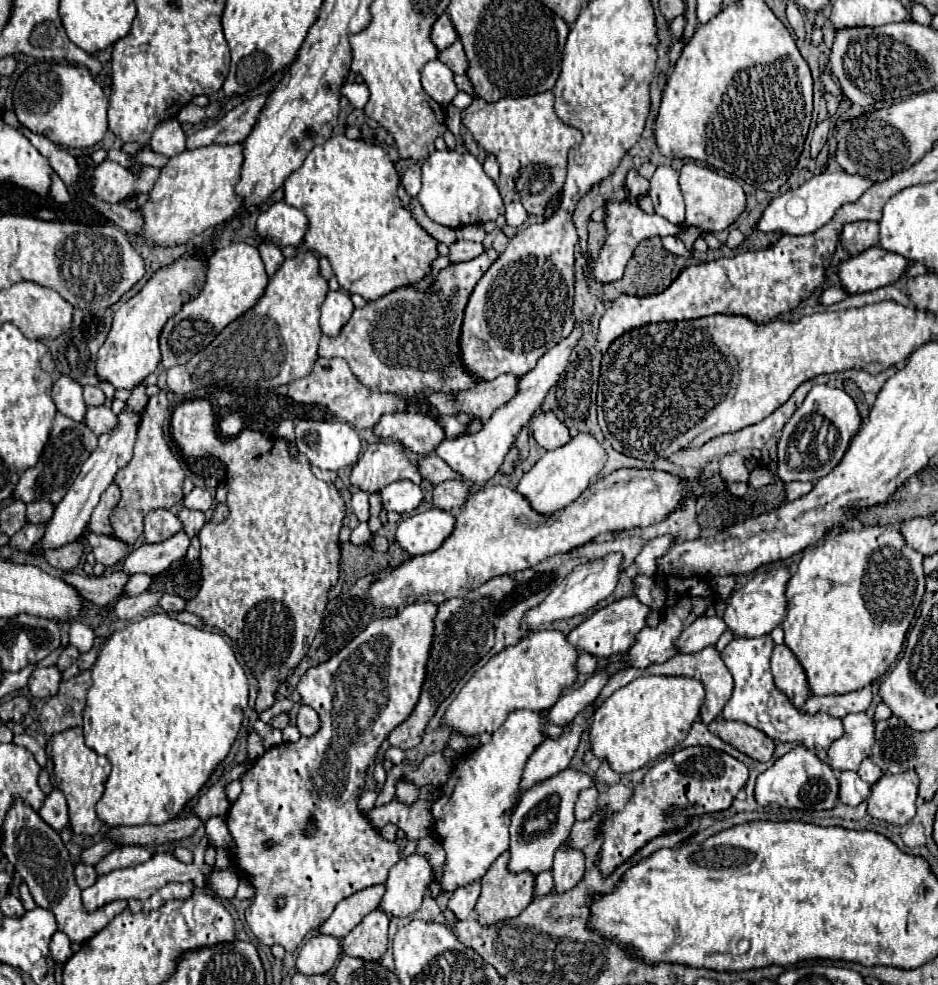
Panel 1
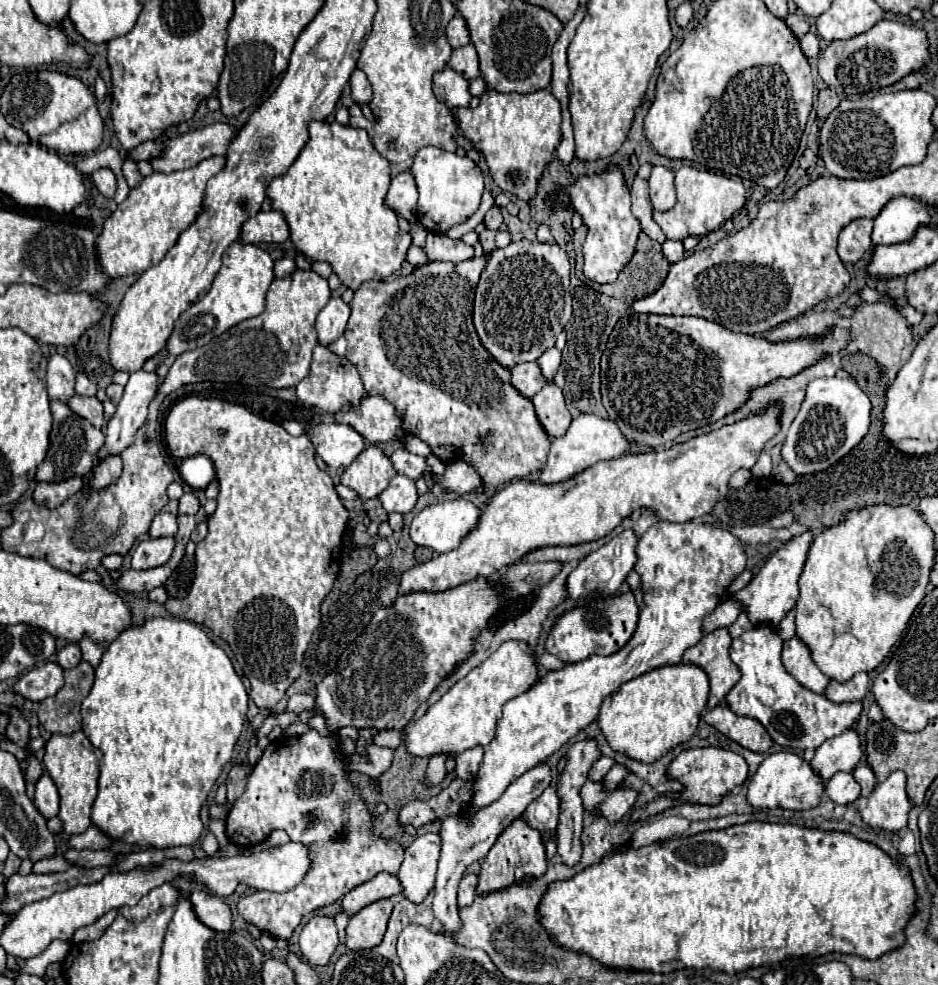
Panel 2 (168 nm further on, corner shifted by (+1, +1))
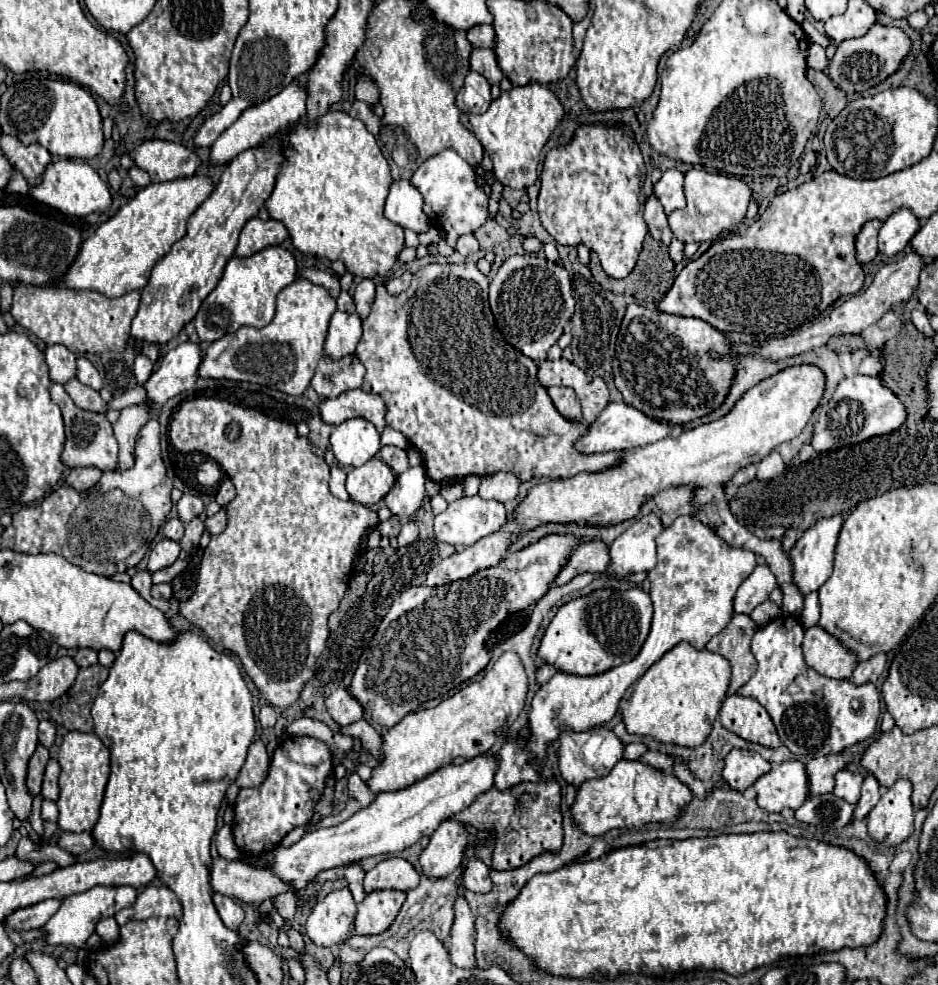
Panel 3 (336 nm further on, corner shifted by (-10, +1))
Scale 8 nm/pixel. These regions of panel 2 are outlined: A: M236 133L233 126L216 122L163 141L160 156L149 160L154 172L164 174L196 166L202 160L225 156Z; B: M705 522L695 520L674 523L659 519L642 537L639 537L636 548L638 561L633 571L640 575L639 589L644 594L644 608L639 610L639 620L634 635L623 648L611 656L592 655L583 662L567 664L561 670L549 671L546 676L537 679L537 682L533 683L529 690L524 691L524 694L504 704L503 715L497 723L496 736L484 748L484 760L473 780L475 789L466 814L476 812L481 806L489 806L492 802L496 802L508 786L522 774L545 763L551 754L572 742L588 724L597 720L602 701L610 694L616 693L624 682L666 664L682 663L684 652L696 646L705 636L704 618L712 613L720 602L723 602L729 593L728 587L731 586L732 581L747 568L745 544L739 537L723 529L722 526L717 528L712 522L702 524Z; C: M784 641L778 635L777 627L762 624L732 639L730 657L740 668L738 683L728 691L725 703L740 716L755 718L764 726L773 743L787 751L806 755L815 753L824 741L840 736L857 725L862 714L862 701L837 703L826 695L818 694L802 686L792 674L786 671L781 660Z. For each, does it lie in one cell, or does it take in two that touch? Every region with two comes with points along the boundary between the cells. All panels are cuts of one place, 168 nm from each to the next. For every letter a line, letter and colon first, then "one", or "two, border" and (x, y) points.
A: one
B: one
C: one

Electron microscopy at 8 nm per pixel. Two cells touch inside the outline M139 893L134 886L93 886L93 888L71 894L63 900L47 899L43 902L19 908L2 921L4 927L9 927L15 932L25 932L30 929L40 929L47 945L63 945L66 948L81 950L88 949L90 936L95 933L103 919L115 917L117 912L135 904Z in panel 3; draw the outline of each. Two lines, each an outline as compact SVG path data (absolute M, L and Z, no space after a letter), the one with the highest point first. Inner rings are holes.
M93 886L93 888L71 894L67 898L61 900L59 909L49 921L41 927L42 935L47 945L63 945L66 948L74 948L81 950L88 949L88 941L90 936L95 933L103 919L115 917L117 912L124 910L135 904L135 899L139 893L134 886Z
M47 899L43 902L19 908L2 921L4 927L9 927L15 932L25 932L30 929L41 929L49 921L49 918L57 912L61 900Z

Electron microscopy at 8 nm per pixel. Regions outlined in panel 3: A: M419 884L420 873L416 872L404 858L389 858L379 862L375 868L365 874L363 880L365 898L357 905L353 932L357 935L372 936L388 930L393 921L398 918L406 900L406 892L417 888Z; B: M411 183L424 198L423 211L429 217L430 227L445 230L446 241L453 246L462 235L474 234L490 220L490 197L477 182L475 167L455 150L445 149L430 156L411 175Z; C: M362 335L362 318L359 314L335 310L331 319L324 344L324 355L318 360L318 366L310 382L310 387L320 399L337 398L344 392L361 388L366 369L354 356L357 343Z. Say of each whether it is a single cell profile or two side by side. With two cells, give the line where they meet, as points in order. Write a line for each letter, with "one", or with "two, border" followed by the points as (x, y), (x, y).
A: two, border (405, 892), (397, 889), (376, 889), (365, 895)
B: one
C: two, border (353, 354), (343, 355), (338, 358), (324, 355)

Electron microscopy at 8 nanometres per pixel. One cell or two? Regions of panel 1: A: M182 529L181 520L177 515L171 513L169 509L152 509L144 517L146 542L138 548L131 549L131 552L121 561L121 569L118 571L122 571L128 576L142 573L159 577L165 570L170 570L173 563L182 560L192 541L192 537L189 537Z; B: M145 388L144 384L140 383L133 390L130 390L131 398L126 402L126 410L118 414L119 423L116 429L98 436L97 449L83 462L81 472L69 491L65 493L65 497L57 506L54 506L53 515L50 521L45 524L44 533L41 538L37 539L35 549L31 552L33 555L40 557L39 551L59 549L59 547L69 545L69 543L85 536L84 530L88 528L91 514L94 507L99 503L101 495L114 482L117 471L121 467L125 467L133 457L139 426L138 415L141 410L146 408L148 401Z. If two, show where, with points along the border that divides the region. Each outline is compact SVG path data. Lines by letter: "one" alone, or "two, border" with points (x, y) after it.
A: two, border (182, 530), (161, 542), (146, 542)
B: one

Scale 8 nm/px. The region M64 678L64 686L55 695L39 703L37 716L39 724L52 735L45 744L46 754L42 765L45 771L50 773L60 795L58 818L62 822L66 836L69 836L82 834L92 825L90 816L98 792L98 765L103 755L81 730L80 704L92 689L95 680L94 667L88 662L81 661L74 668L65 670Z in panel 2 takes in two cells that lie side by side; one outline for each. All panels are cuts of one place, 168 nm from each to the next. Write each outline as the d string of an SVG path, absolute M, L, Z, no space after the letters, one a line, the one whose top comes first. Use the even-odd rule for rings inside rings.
M81 661L74 668L65 670L64 678L64 686L39 703L39 724L51 735L68 735L81 730L80 704L92 689L95 669L88 662Z
M82 730L68 735L53 734L45 746L46 754L42 765L50 773L60 795L58 818L62 822L62 829L66 836L82 834L92 825L90 816L98 792L98 765L102 752L90 743Z

